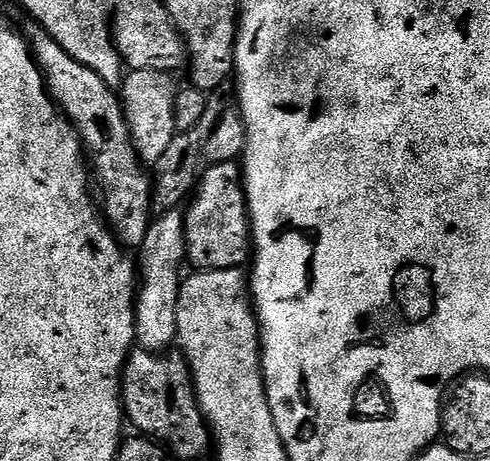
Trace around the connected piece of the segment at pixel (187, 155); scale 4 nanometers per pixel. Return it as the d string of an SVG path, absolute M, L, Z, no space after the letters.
M218 87L209 91L204 116L200 116L200 121L193 128L188 128L188 132L177 132L174 135L172 144L168 144L168 149L164 151L164 156L153 163L152 185L154 188L154 210L158 214L167 214L169 210L179 209L193 195L204 169L204 159L206 158L206 145L216 128L216 124L221 120L226 111L231 109L232 94L225 87Z

